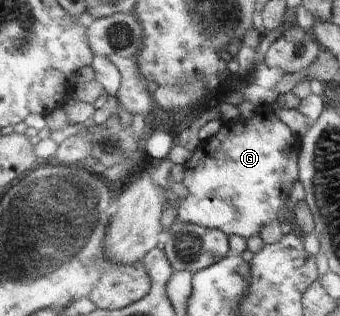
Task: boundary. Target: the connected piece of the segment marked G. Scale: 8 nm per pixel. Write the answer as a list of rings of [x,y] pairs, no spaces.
[[[274,111],[255,112],[250,119],[237,117],[233,122],[223,123],[209,141],[197,145],[195,157],[185,163],[183,182],[190,194],[176,203],[178,219],[245,239],[260,235],[267,225],[275,221],[275,209],[289,197],[291,185],[297,179],[297,153],[297,137]]]

